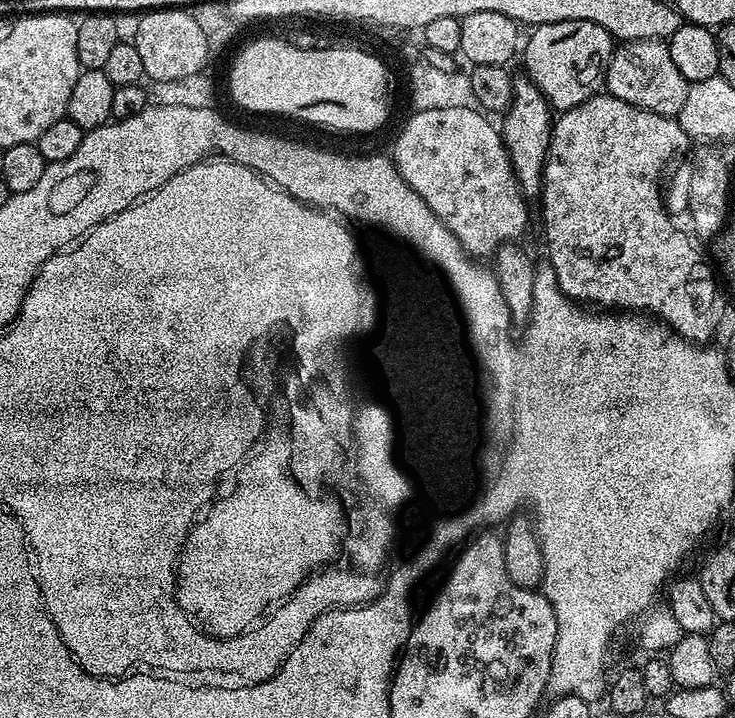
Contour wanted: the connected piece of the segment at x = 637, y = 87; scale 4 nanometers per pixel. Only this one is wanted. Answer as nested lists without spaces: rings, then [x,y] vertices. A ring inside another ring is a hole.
[[[625,40],[617,43],[604,69],[602,84],[609,96],[646,112],[673,118],[679,117],[689,86],[670,62],[667,43],[658,40]]]

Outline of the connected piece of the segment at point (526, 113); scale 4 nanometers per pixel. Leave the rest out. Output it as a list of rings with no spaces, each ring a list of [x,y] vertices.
[[[521,78],[512,85],[512,101],[508,103],[502,119],[504,125],[501,123],[498,131],[504,149],[508,152],[508,161],[512,164],[516,183],[525,197],[539,197],[540,185],[544,178],[544,158],[552,137],[553,113],[545,102],[544,95],[532,85],[531,80]]]

